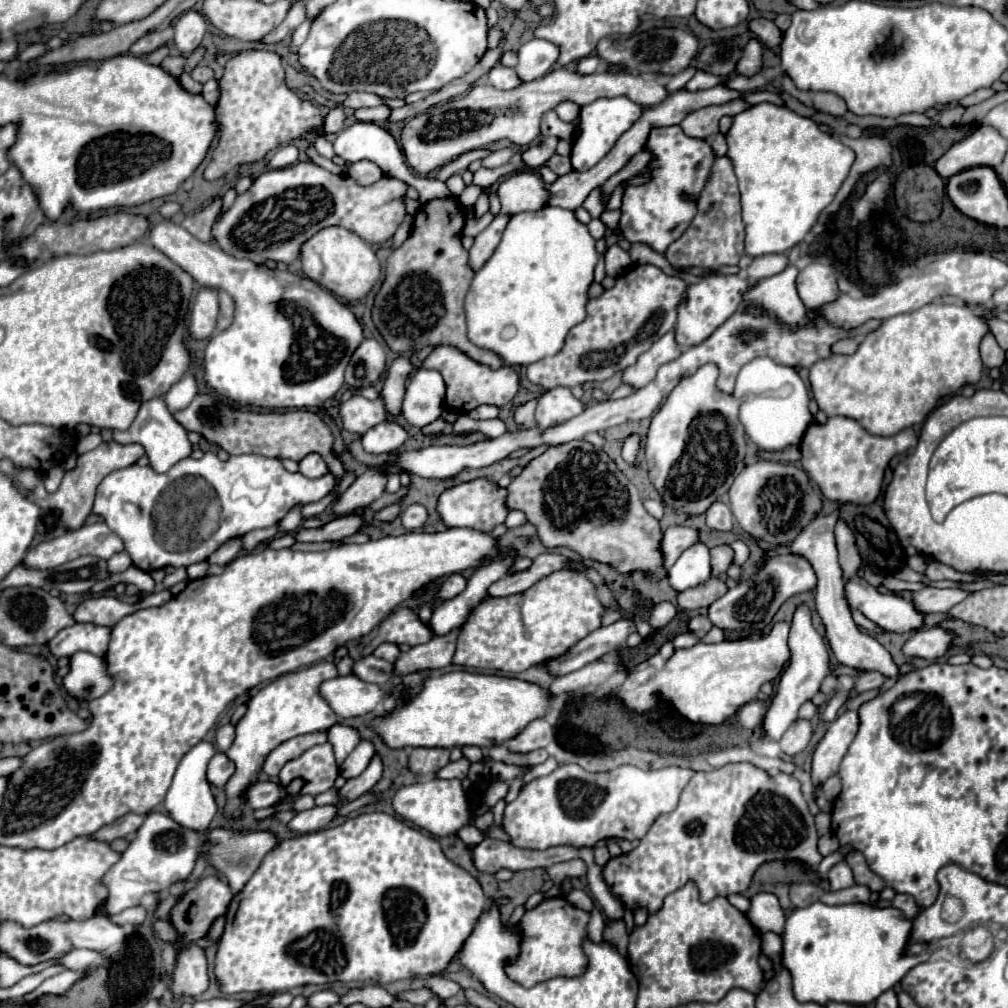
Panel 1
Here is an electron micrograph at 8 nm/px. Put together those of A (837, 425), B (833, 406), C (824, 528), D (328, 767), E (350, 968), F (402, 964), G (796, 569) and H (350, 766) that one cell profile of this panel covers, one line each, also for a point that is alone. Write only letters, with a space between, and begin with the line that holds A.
A
B
C
D
E F
G
H

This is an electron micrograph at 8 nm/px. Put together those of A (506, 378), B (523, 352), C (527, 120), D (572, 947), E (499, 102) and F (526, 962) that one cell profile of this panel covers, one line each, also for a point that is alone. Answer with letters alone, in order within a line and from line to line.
A
B
C E
D F

